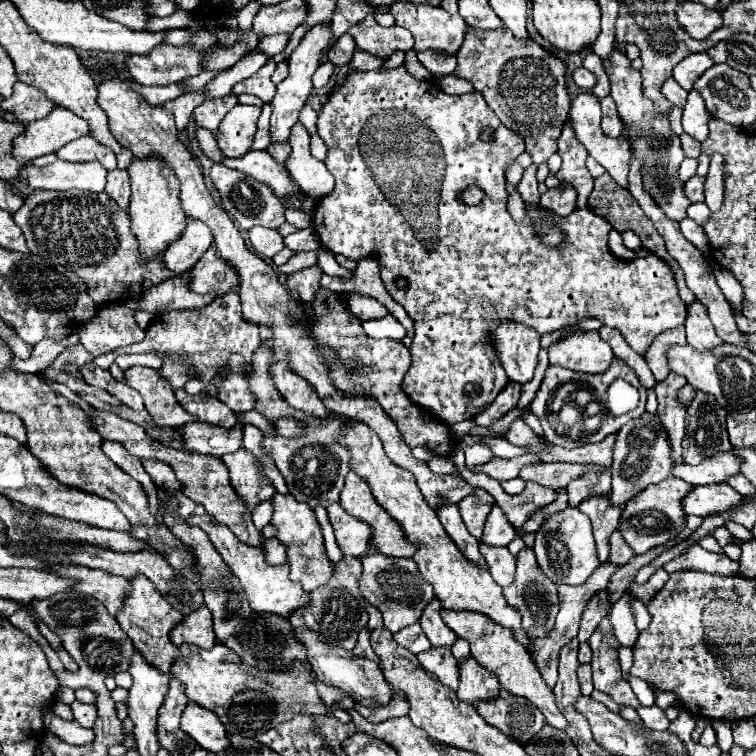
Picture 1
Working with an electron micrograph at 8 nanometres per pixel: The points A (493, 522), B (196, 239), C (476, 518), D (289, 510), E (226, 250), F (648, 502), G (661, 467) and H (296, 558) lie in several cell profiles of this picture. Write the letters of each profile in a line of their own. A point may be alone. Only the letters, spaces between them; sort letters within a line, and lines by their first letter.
A
B
C
D H
E
F
G

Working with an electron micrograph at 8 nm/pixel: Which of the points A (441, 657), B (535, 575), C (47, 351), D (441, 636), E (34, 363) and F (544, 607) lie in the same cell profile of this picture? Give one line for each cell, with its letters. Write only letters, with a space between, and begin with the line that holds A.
A
B F
C E
D

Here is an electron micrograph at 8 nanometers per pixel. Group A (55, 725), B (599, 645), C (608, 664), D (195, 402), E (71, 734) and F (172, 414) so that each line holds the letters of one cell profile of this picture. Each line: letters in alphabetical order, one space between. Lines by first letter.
A E
B C
D
F

